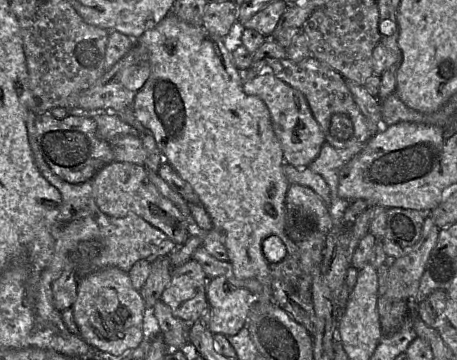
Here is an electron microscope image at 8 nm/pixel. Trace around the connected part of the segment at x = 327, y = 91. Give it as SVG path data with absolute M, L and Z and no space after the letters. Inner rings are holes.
M310 56L301 62L292 62L286 58L254 60L247 70L241 72L244 81L261 74L272 74L301 92L307 100L314 119L324 133L326 143L333 147L343 149L356 143L366 144L371 138L366 119L359 110L347 86L346 79L318 59Z

